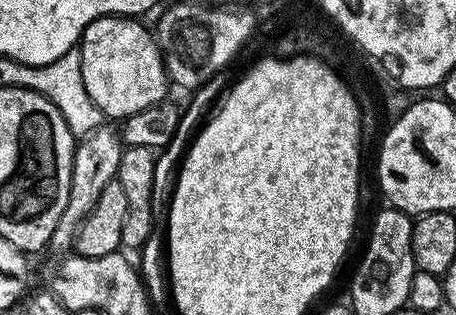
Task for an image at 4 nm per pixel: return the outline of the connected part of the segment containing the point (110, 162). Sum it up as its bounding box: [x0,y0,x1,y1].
[49,124,125,256]

